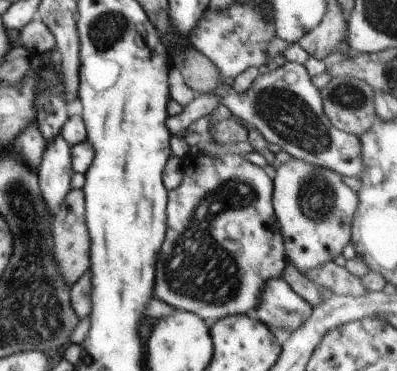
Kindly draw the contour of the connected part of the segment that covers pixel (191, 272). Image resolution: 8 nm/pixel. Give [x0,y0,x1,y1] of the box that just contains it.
[155,153,288,325]

